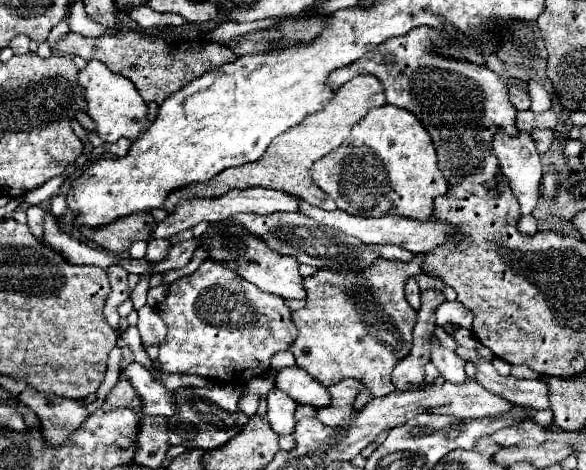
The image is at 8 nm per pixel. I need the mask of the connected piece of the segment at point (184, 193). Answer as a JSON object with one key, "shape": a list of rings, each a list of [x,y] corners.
{"shape":[[[370,74],[356,76],[350,82],[346,82],[344,86],[340,86],[340,92],[336,92],[336,96],[332,98],[332,102],[328,102],[328,106],[324,106],[316,114],[310,114],[304,122],[290,128],[288,132],[276,136],[260,160],[250,162],[248,166],[238,166],[236,170],[224,170],[224,174],[218,174],[212,182],[206,182],[200,186],[188,186],[184,190],[172,192],[166,198],[164,210],[174,212],[178,198],[196,198],[196,196],[198,198],[218,198],[218,196],[224,196],[232,188],[246,190],[246,188],[256,188],[256,186],[296,194],[298,198],[306,200],[312,206],[318,206],[324,210],[336,210],[334,200],[332,200],[332,204],[324,204],[328,196],[312,184],[310,168],[316,160],[320,160],[322,156],[326,156],[328,152],[338,148],[348,138],[352,126],[356,122],[360,122],[368,114],[370,108],[384,106],[384,104],[386,102],[384,102],[384,92],[382,92],[380,82],[376,82],[376,78],[372,78]]]}

